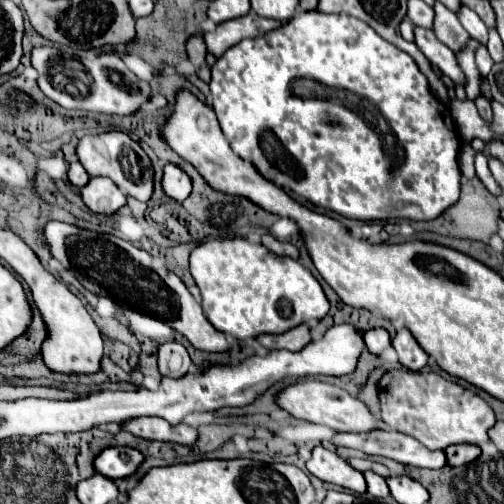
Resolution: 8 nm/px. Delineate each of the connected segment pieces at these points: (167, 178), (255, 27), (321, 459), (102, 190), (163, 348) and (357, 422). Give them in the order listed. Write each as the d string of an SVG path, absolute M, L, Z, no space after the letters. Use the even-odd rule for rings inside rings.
M166 164L162 186L164 186L164 192L178 202L184 202L192 192L190 176L176 164Z
M248 12L246 16L218 24L214 32L206 32L204 34L206 50L208 50L208 54L214 54L216 58L220 58L220 54L224 54L228 48L238 44L240 40L258 38L278 26L280 26L280 22L276 22L276 20L260 18L258 14Z
M318 446L312 450L312 458L306 462L306 468L310 474L314 474L316 478L342 486L346 490L364 494L366 492L366 482L362 472L354 470L348 462L344 462L338 454Z
M90 178L80 192L84 204L98 214L112 214L126 204L126 196L110 182L110 178Z
M166 342L158 346L158 368L168 378L182 378L188 374L192 360L186 348L178 342Z
M300 380L296 384L286 386L276 394L276 404L294 418L322 424L336 432L368 432L368 430L374 430L378 422L364 402L360 402L358 398L350 396L346 390L334 384L324 384L316 380Z

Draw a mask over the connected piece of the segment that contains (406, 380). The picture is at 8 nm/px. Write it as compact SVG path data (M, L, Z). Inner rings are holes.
M406 368L386 372L378 382L382 420L396 432L408 434L424 444L428 450L444 450L452 444L484 444L488 442L488 430L496 418L488 402L476 392L446 380L440 374L410 372Z

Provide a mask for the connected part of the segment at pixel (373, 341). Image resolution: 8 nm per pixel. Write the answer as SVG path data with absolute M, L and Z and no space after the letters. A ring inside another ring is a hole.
M372 328L372 330L368 330L364 334L364 340L366 340L366 348L372 354L382 354L382 350L390 346L390 334L384 328Z

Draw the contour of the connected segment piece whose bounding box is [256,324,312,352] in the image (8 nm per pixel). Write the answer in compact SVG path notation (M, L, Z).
M300 324L284 334L278 334L278 336L272 336L272 334L264 334L260 338L256 338L262 346L266 346L268 350L292 350L292 352L298 352L302 350L308 342L312 342L312 334L310 334L310 328L306 324Z

